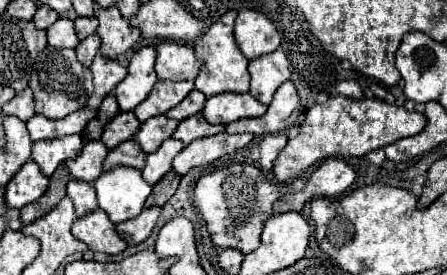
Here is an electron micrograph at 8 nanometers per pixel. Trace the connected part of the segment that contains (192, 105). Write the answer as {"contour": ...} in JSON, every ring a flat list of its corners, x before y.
{"contour":[[192,90,178,106,174,106,172,110,166,112,168,118,174,118,174,120,186,120,190,118,192,114,198,114,202,108,204,108,204,102,206,102,206,96,200,92,200,90]]}

